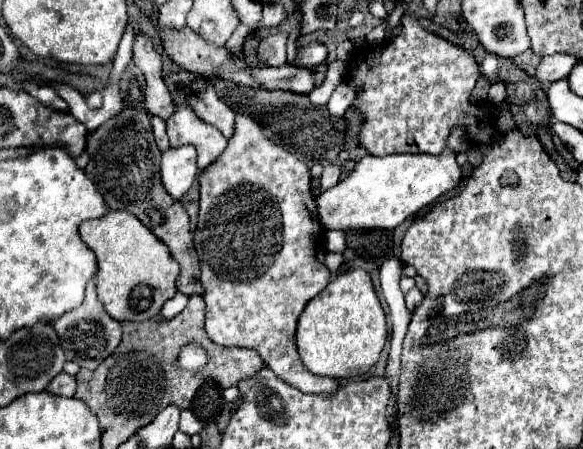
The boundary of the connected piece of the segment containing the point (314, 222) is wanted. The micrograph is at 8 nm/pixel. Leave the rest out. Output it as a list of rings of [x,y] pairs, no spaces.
[[[238,114],[236,116],[236,124],[234,124],[234,134],[228,140],[226,150],[220,154],[218,160],[214,160],[202,174],[200,174],[200,214],[198,214],[198,228],[194,232],[194,246],[200,258],[200,282],[204,286],[204,302],[206,302],[206,332],[210,336],[210,340],[214,344],[222,344],[222,346],[242,346],[242,348],[252,348],[260,354],[260,358],[264,360],[264,364],[286,384],[302,390],[302,392],[334,392],[338,388],[338,382],[326,376],[316,376],[312,372],[308,372],[302,362],[298,360],[298,352],[294,348],[294,332],[296,332],[296,320],[302,312],[302,306],[306,306],[306,302],[310,298],[314,298],[328,282],[330,282],[330,272],[324,264],[324,242],[322,238],[326,238],[326,232],[318,232],[318,228],[322,228],[320,220],[318,220],[318,210],[316,210],[316,200],[312,194],[312,186],[310,186],[310,170],[308,166],[298,160],[294,154],[290,154],[288,150],[284,150],[282,146],[270,142],[264,134],[262,128],[246,114]]]

